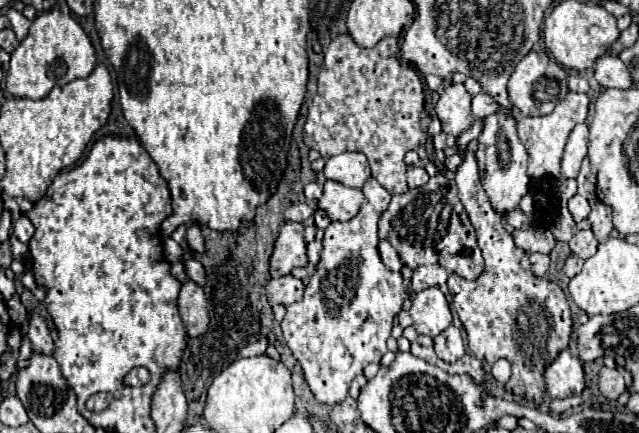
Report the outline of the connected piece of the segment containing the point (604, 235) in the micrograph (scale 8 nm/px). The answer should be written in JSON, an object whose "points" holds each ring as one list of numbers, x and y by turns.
{"points":[[598,199,590,202,590,206,591,214,589,214,587,220,589,220,591,230,593,230,593,234,597,236,597,240,603,242,603,240,607,240,609,234,613,232,613,222,611,222,613,214,611,214,611,208]]}

